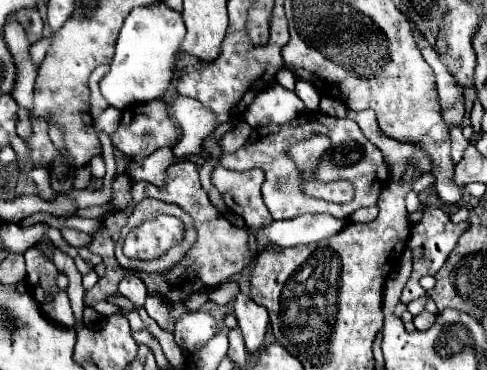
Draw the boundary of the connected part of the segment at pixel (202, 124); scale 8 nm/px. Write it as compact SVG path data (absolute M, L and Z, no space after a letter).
M182 96L170 104L170 114L182 128L182 140L174 146L173 153L176 156L200 154L202 142L216 130L216 116L198 100Z

